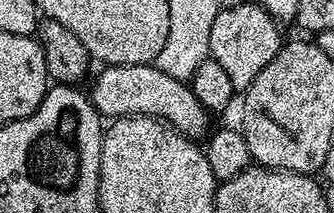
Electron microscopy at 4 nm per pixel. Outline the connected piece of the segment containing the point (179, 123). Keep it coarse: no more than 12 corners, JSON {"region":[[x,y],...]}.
{"region":[[157,64],[108,65],[103,118],[156,117],[198,139],[211,114]]}

